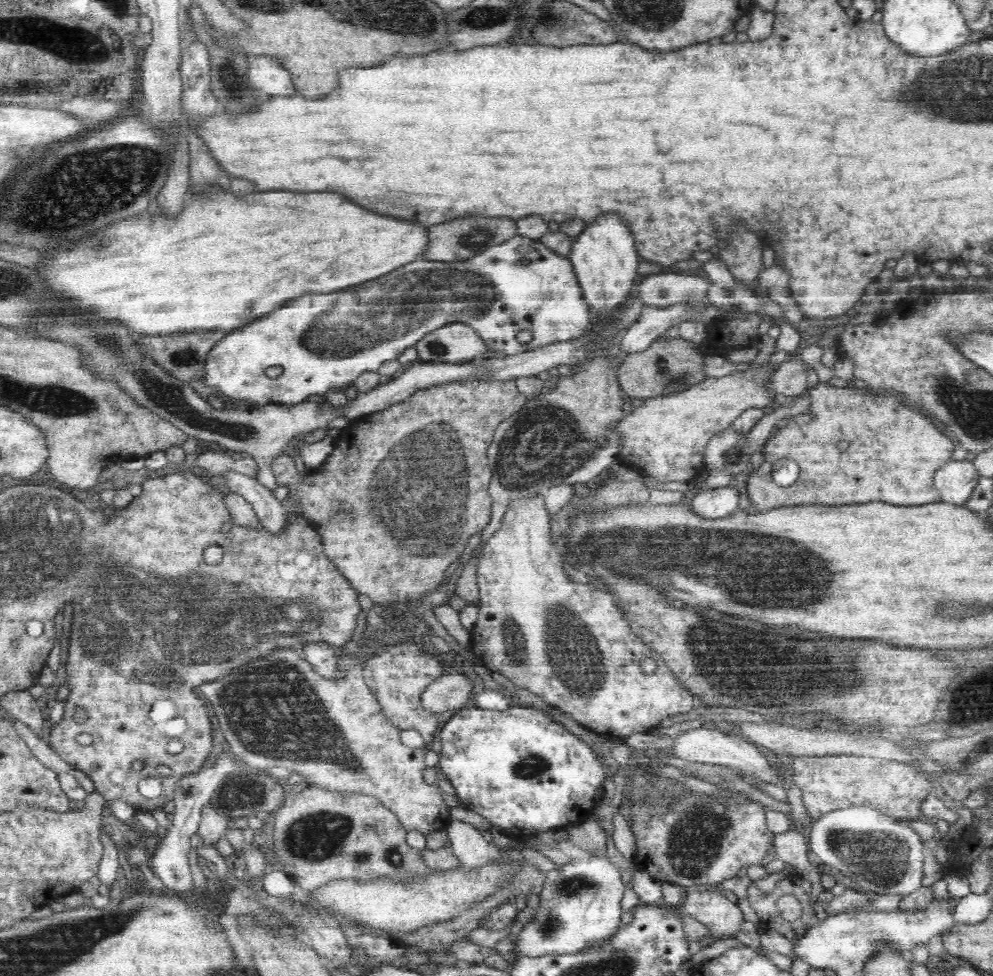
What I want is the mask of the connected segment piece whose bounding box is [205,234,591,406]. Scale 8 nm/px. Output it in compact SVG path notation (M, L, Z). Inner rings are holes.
M517 234L466 261L442 263L414 260L386 276L380 276L378 280L370 280L354 288L344 288L330 294L304 294L284 308L254 320L248 327L228 331L225 338L209 352L210 364L205 364L205 372L210 372L210 376L205 376L205 383L214 384L218 391L235 400L257 401L258 406L292 406L304 402L311 394L324 396L332 388L344 390L360 375L376 372L384 362L396 360L398 354L414 346L429 332L450 323L471 326L488 345L488 355L512 356L579 338L590 325L587 308L569 258L546 248L539 239L528 239ZM520 330L531 330L530 342L522 344L516 339ZM268 366L282 366L283 372L276 378L269 378L264 373Z

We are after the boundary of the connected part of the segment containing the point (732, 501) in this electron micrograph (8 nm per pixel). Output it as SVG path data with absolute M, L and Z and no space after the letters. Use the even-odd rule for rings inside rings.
M724 483L718 488L700 490L692 499L690 508L703 517L715 519L738 511L740 492L738 488Z

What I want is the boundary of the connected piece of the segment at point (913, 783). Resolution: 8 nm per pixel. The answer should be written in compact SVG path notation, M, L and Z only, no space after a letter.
M846 754L798 757L793 768L795 782L803 791L809 816L819 817L831 809L866 805L882 812L890 812L902 820L917 820L920 806L932 792L932 778L919 768L906 763L877 757L849 756Z

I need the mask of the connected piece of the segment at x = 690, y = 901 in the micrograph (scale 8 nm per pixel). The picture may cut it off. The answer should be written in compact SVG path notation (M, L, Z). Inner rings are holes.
M717 887L688 893L680 908L702 923L707 928L707 935L714 940L734 938L745 922L738 904L728 901Z

